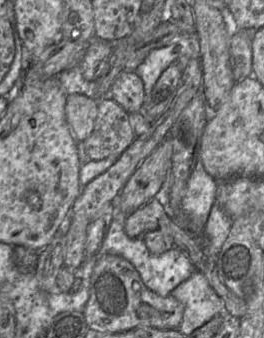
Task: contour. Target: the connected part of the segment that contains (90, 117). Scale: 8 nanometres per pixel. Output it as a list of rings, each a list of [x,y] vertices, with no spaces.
[[[77,93],[67,95],[66,120],[77,142],[84,141],[92,133],[98,114],[98,101]]]

